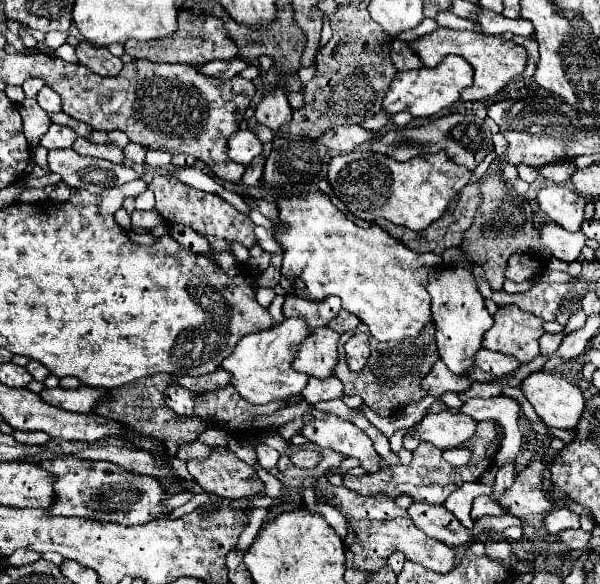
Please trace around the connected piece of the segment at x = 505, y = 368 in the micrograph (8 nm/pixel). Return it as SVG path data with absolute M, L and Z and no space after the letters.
M481 349L477 353L477 367L487 371L493 377L503 377L503 375L513 373L519 367L519 363L511 355L501 355L489 349Z

